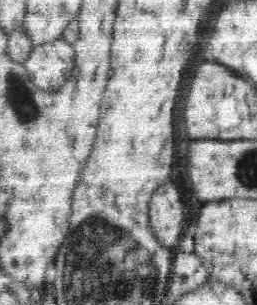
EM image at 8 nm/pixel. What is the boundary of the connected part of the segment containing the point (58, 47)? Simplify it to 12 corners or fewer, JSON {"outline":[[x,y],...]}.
{"outline":[[61,37],[35,46],[23,64],[40,90],[71,77],[74,44]]}

